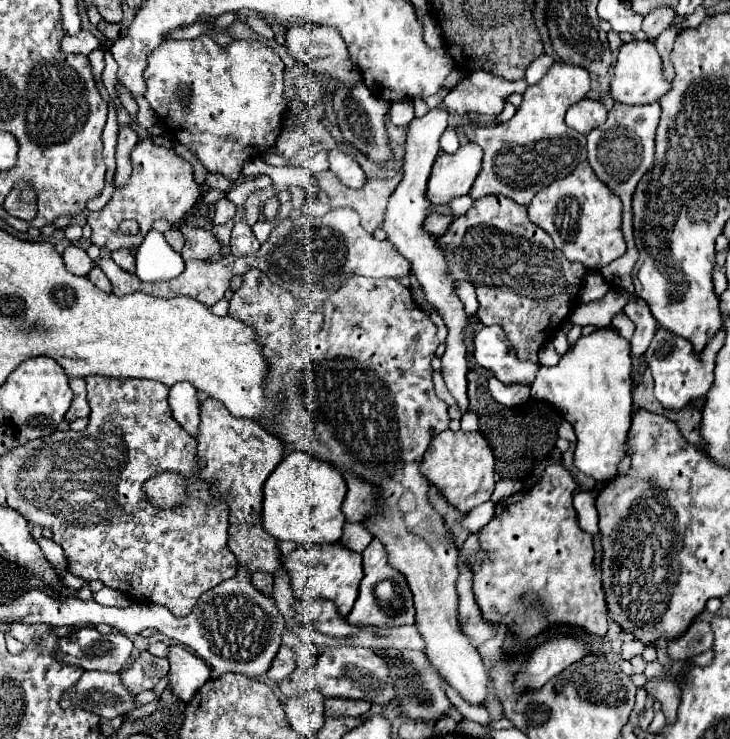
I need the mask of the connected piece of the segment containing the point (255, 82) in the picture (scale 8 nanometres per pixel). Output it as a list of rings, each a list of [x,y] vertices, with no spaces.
[[[210,35],[184,41],[164,41],[148,57],[148,65],[144,69],[144,97],[156,115],[172,125],[176,139],[184,147],[192,149],[192,153],[210,173],[220,173],[230,181],[236,181],[242,173],[242,163],[246,159],[256,159],[258,153],[274,147],[280,135],[282,117],[288,109],[282,73],[282,59],[260,41],[234,41],[226,49],[216,45]]]

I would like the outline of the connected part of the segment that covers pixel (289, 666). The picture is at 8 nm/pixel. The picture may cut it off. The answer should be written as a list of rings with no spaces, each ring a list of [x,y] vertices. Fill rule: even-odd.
[[[282,645],[278,655],[274,657],[274,663],[272,663],[270,671],[266,675],[272,681],[280,683],[282,679],[286,679],[294,671],[294,667],[296,667],[296,651],[292,647],[288,647],[288,645]]]

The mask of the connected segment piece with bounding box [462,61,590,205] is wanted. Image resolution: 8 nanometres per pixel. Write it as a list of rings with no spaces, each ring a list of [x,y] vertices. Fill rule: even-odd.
[[[556,61],[536,85],[530,85],[526,89],[524,101],[510,121],[498,123],[492,127],[478,127],[472,121],[466,121],[462,127],[462,135],[468,141],[480,145],[484,151],[482,169],[480,169],[480,173],[478,173],[468,195],[472,199],[480,199],[484,195],[504,195],[504,197],[510,197],[512,201],[516,201],[520,205],[530,205],[530,201],[534,199],[534,195],[542,187],[550,185],[556,179],[570,175],[582,161],[586,161],[586,137],[580,135],[578,131],[570,129],[564,123],[564,115],[574,103],[582,101],[588,91],[590,91],[590,73],[586,69],[570,65],[570,63]]]

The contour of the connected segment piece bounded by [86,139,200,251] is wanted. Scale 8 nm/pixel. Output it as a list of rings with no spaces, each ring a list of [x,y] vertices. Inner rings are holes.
[[[140,139],[132,153],[132,175],[124,187],[116,187],[110,201],[96,213],[88,213],[86,223],[92,227],[92,243],[116,251],[120,247],[138,247],[144,235],[152,229],[156,219],[166,219],[172,225],[178,225],[186,213],[192,211],[200,197],[200,187],[194,181],[194,173],[188,161],[178,157],[172,149],[156,145],[152,139]],[[132,219],[140,225],[136,235],[124,235],[118,227],[122,221]]]

